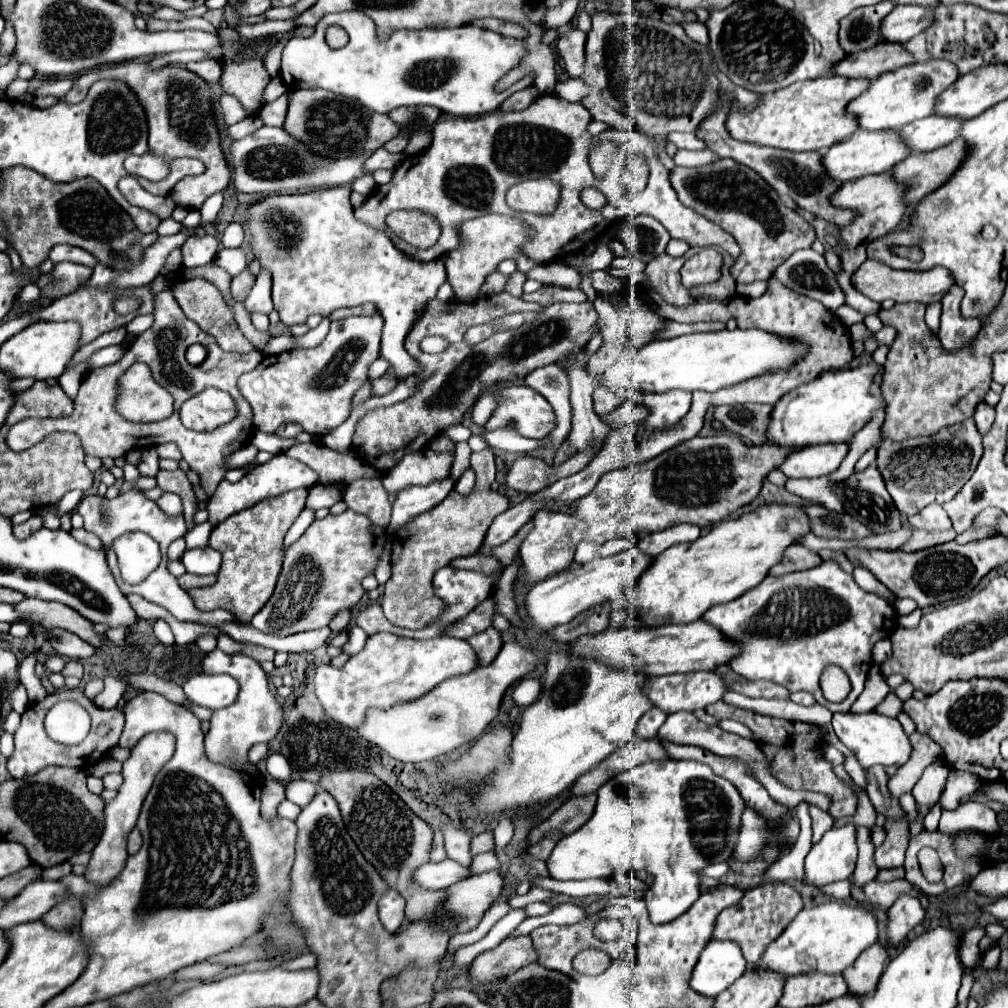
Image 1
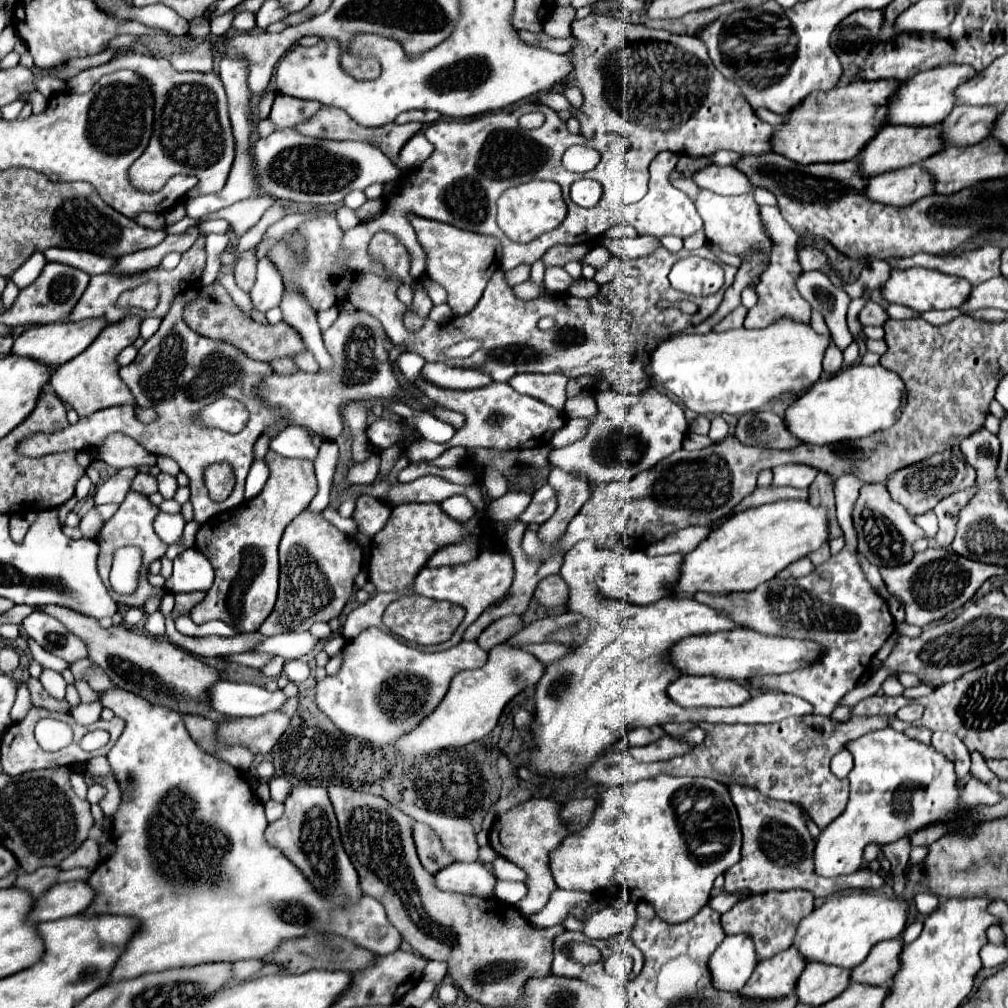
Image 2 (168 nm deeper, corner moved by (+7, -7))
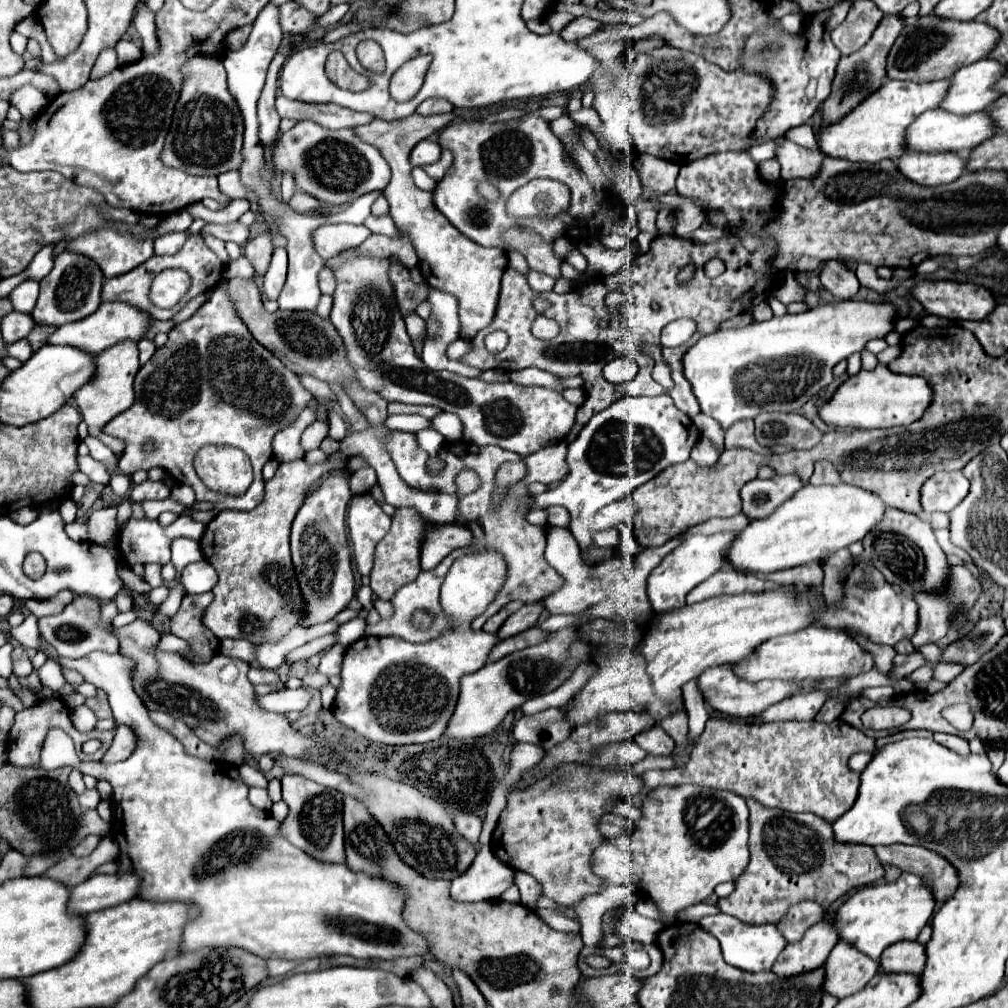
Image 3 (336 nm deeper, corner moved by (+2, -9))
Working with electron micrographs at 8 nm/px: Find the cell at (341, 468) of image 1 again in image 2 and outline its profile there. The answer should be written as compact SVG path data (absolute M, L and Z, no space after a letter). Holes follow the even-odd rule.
M272 451L266 453L264 461L270 467L270 477L262 493L236 509L212 517L196 535L196 549L206 555L216 571L214 585L208 589L204 601L190 611L192 621L198 625L218 619L248 633L256 631L274 607L278 593L280 537L286 525L308 507L318 487L312 461L280 457Z

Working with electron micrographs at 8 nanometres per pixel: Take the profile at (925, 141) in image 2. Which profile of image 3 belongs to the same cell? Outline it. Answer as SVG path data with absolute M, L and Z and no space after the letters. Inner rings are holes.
M943 109L927 111L907 129L907 149L909 151L957 151L967 153L975 149L979 143L987 141L995 131L991 131L991 119L987 119L987 113L971 113L971 115L955 115Z

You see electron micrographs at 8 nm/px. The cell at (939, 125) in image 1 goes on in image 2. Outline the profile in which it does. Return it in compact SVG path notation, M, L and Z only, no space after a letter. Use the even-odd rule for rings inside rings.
M958 105L942 121L942 133L950 137L950 145L974 145L990 135L990 127L998 115L996 107Z

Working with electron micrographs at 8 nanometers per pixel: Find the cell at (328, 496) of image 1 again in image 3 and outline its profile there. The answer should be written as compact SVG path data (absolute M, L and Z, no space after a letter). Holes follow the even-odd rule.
M425 429L425 431L419 431L417 433L417 439L419 439L419 445L429 453L429 455L437 455L441 443L445 443L445 439L439 435L439 431L435 429Z

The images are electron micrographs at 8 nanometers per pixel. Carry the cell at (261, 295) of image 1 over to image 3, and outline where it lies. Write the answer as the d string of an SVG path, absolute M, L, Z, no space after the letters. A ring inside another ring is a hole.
M277 247L273 251L273 259L271 265L265 273L265 281L263 281L263 295L267 299L277 299L283 285L285 285L285 275L287 275L287 251L283 247Z

